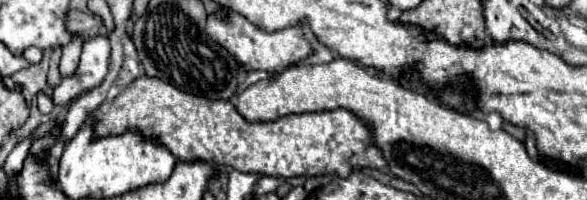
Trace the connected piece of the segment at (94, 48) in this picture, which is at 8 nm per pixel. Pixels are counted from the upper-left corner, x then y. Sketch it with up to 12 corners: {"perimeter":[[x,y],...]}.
{"perimeter":[[87,40],[77,72],[53,88],[65,106],[95,88],[107,74],[109,40]]}

